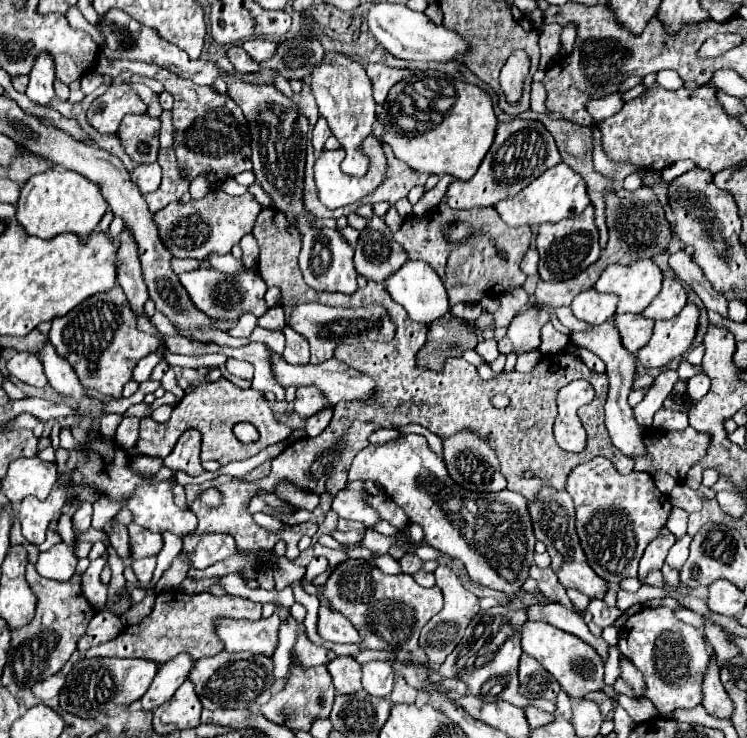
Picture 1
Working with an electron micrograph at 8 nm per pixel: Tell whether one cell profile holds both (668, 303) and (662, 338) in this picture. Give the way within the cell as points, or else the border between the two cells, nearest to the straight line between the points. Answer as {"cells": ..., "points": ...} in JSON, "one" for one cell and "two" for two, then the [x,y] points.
{"cells":"two","points":[[654,322],[660,320],[673,319],[673,317],[676,317],[681,312],[681,309],[683,309],[683,307],[685,307],[685,305],[688,303]]}

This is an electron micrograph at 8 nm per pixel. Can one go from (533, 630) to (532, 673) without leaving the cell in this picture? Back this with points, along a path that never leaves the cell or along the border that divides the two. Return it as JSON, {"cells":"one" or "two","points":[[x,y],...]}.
{"cells":"two","points":[[524,652],[529,657],[537,660],[538,664],[541,664],[542,668],[558,681],[562,690]]}

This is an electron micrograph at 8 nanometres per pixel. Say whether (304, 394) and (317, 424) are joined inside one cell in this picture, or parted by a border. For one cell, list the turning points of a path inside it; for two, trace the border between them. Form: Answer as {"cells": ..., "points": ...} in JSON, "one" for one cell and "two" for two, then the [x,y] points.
{"cells":"two","points":[[305,420],[307,420],[309,417],[316,416],[317,413],[324,412],[325,409],[332,408]]}

